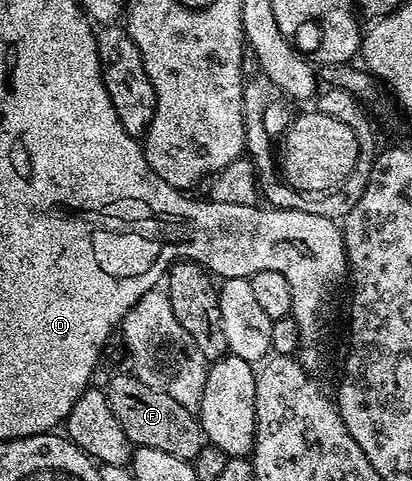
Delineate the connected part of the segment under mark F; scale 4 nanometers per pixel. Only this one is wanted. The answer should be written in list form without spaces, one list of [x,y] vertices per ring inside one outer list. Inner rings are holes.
[[[132,373],[111,376],[103,390],[107,405],[111,405],[111,413],[115,413],[119,425],[123,425],[123,433],[127,433],[130,443],[137,447],[160,449],[162,453],[171,453],[171,457],[190,461],[199,453],[203,436],[198,416],[167,393],[151,389]]]

